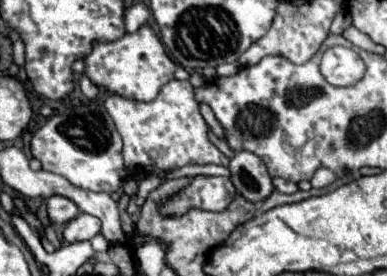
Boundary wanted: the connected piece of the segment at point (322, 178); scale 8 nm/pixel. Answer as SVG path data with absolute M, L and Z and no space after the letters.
M319 169L319 171L313 175L311 185L313 185L313 187L327 187L327 185L331 185L333 181L335 181L335 175L333 175L329 169Z

